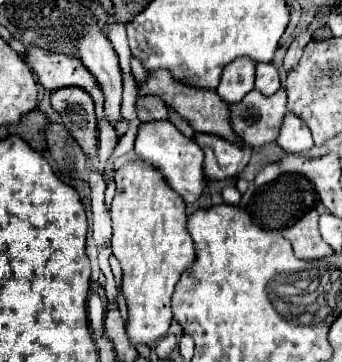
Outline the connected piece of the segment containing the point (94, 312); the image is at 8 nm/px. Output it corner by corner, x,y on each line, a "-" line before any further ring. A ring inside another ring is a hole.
93,293
93,295
89,297
87,307
89,307
89,321
91,321
91,329
93,329
97,335
105,337
105,327
103,327
103,319
105,319
105,305
103,305
101,297
99,297
97,293

